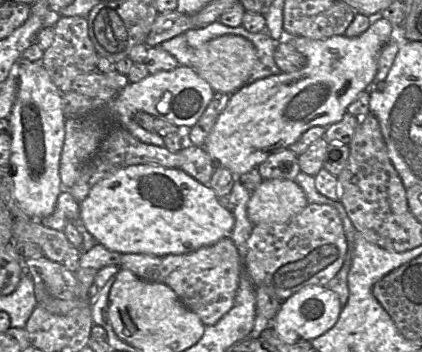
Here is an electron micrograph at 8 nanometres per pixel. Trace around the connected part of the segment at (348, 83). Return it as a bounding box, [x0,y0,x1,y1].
[204,18,394,181]

